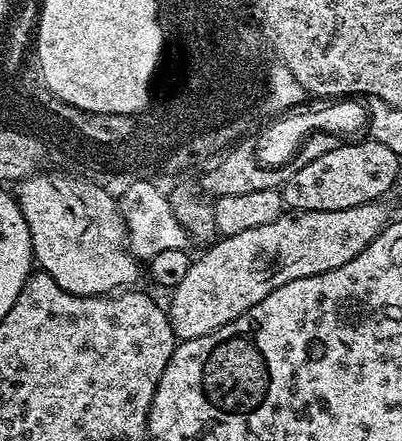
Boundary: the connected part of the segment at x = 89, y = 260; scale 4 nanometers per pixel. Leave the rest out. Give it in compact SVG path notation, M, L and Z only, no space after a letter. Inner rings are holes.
M56 168L51 169L50 174L46 173L32 174L29 178L23 178L16 186L18 207L28 224L34 260L41 273L52 276L52 280L56 280L60 288L84 296L109 296L123 288L133 287L137 283L134 281L138 278L140 262L130 253L126 221L122 218L119 199L113 198L97 181L80 180L72 175L63 178Z

